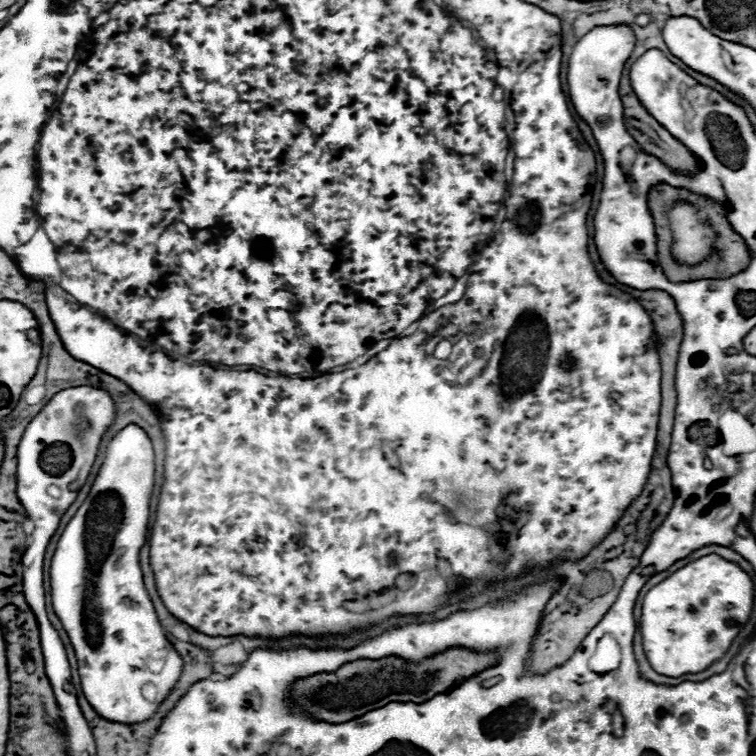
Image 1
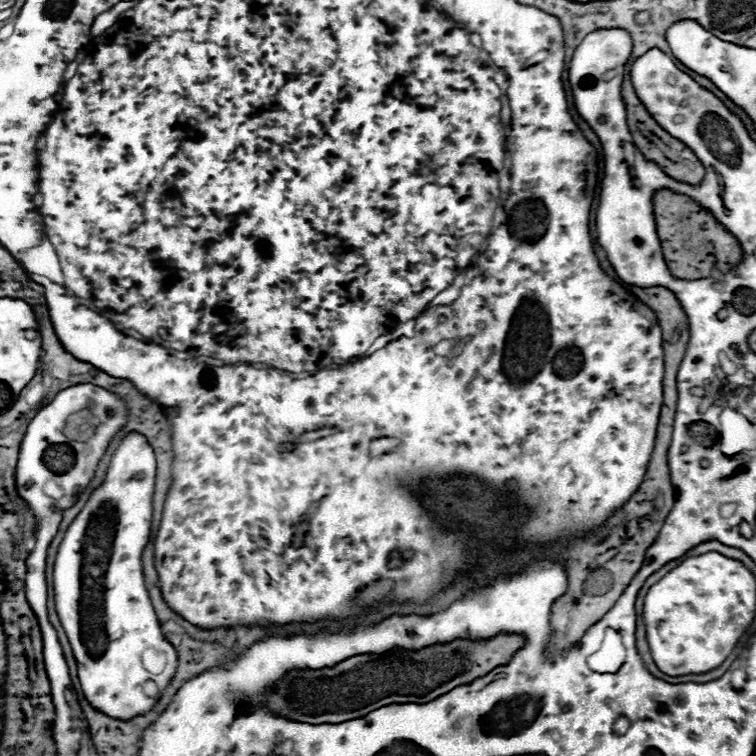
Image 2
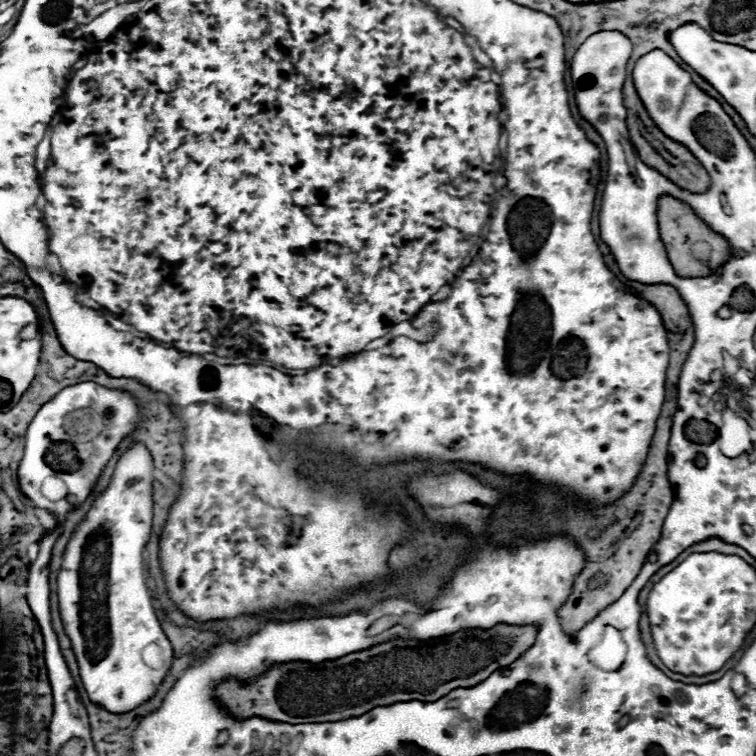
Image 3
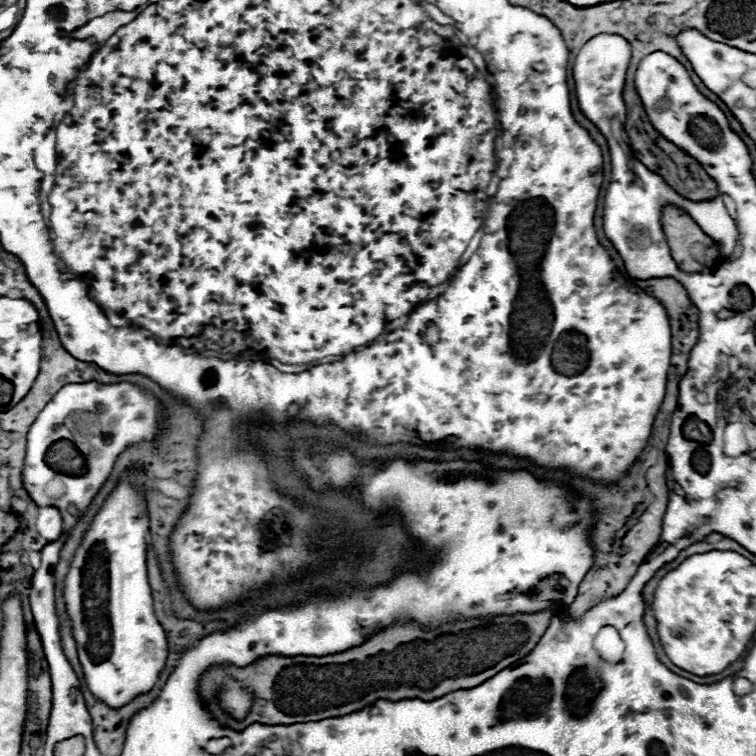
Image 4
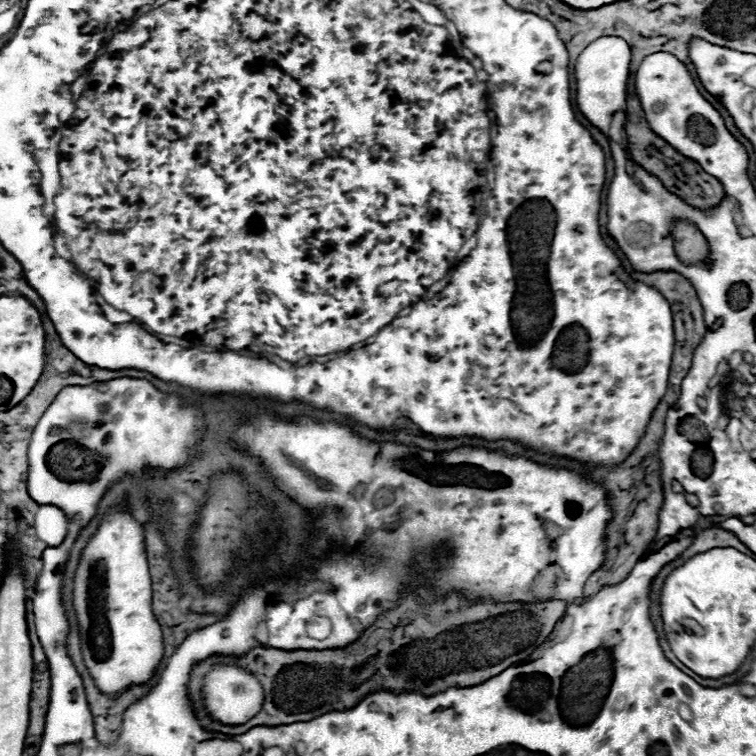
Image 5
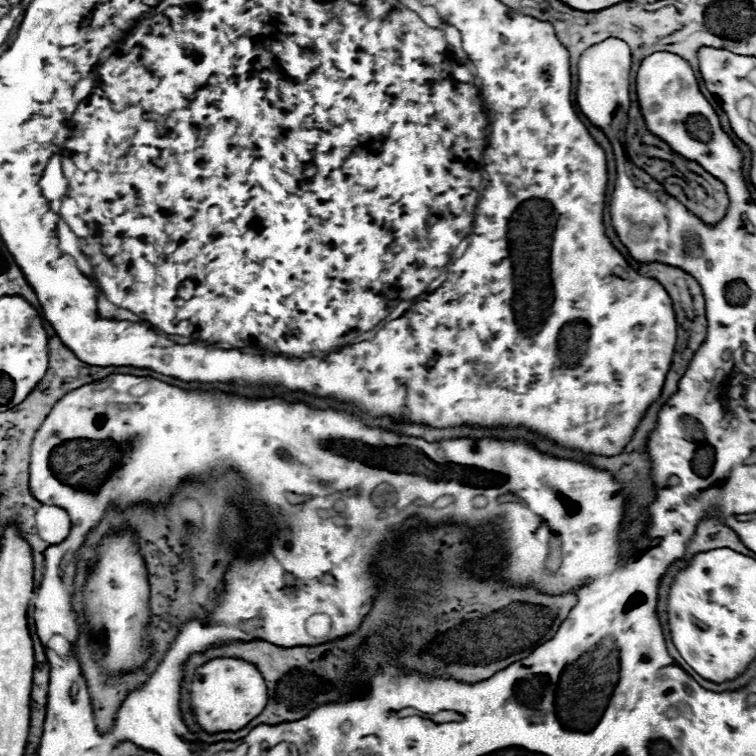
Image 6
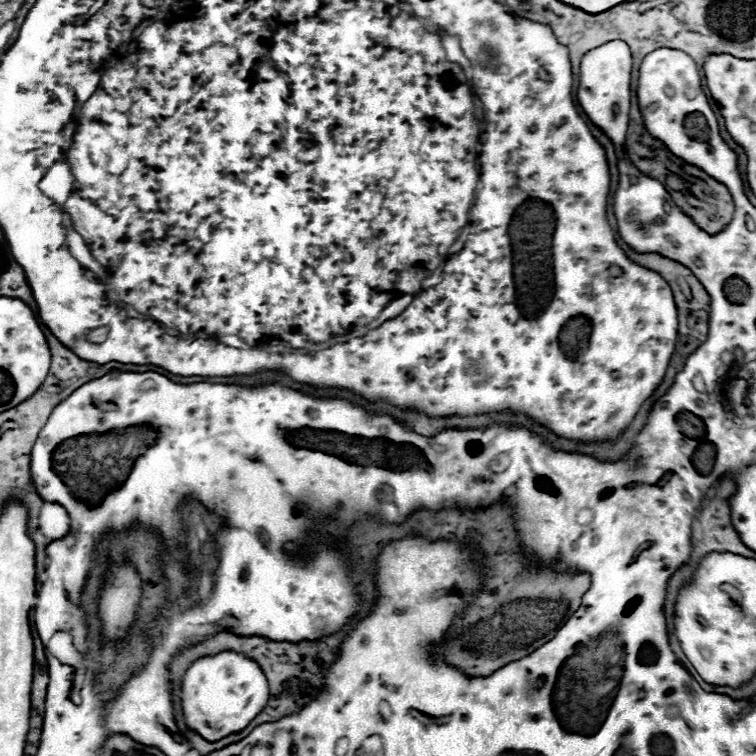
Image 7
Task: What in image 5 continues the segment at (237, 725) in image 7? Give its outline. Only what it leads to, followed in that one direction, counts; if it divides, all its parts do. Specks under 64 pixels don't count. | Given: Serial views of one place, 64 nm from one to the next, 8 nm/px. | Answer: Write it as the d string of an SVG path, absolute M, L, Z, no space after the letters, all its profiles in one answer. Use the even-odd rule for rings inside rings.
M216 666L204 680L204 704L210 718L224 724L244 724L250 716L258 714L258 708L262 708L262 688L254 676L244 674L236 666Z

